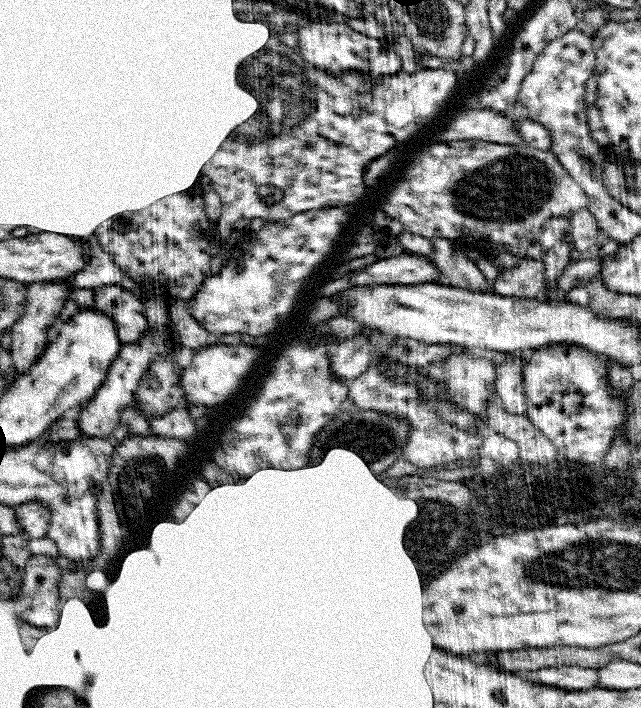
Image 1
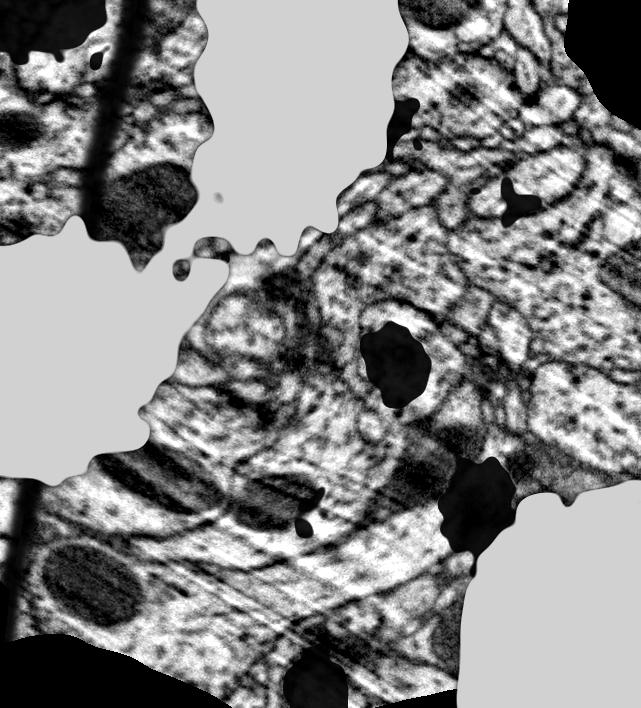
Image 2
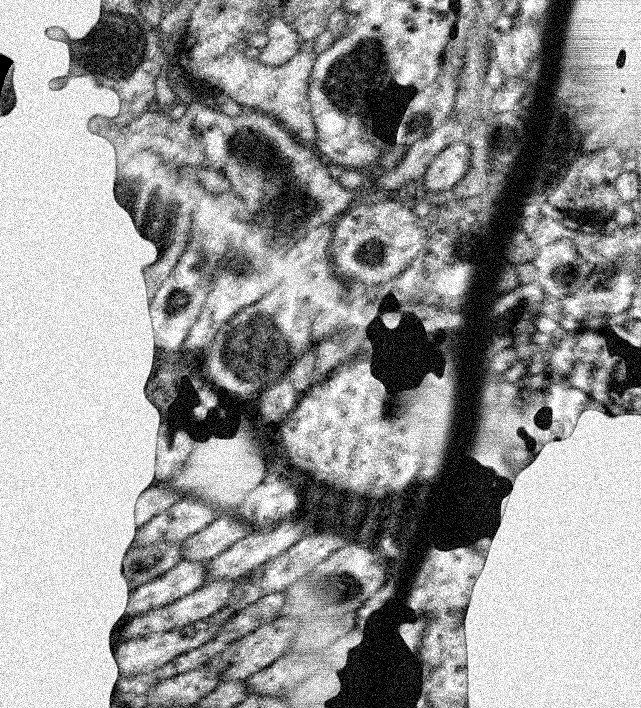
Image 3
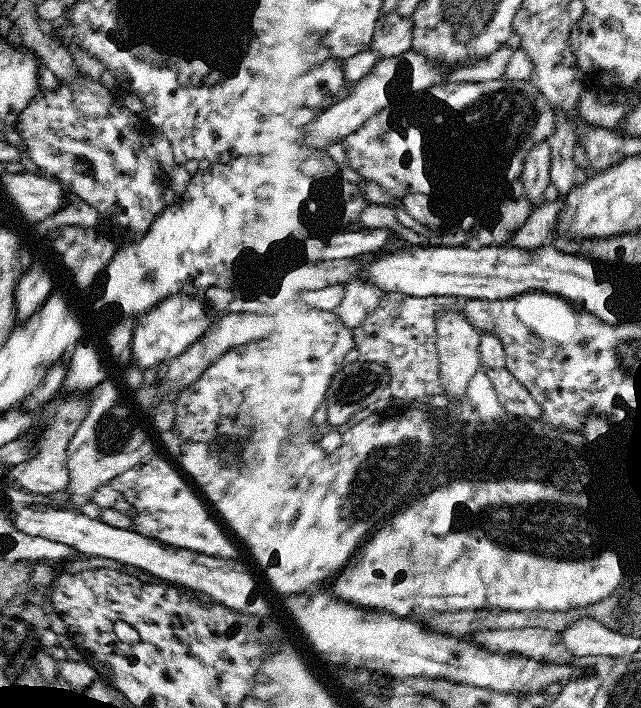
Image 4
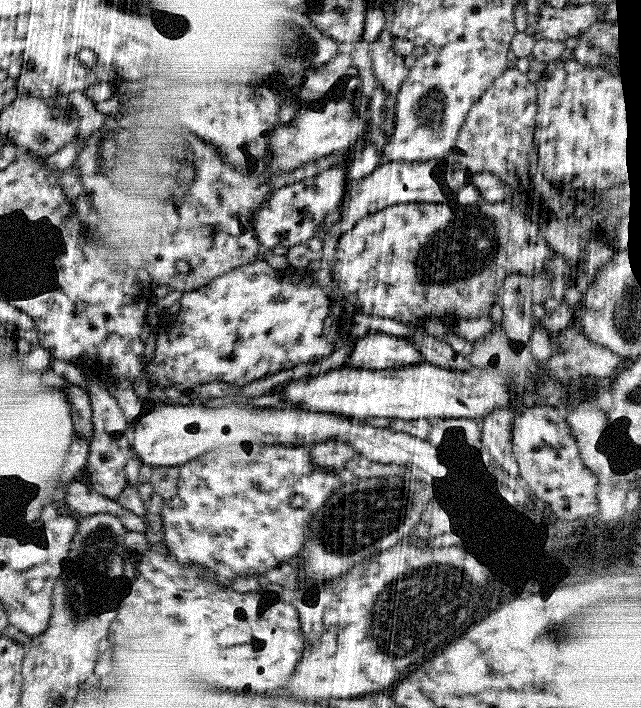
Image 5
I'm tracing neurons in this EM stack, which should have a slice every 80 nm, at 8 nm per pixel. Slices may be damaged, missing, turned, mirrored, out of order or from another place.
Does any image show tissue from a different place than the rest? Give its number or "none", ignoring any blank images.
3

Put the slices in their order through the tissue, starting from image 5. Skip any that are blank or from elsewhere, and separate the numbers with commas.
5, 1, 4, 2

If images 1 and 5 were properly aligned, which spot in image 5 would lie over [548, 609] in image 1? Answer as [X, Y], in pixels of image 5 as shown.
[549, 672]

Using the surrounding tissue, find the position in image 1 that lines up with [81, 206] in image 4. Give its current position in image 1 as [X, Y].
[114, 262]

